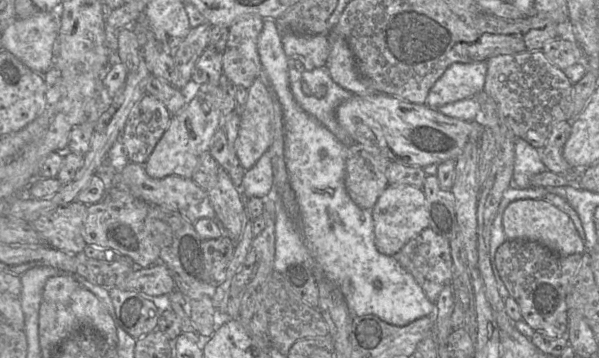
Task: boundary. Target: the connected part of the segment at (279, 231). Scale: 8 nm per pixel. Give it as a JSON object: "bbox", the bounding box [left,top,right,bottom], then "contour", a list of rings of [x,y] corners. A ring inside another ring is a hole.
{"bbox":[257,19,435,326],"contour":[[[264,19],[257,48],[263,77],[282,108],[285,163],[298,202],[298,215],[291,216],[280,199],[273,199],[276,216],[274,270],[284,274],[293,263],[309,263],[312,268],[320,269],[341,290],[353,316],[371,314],[395,326],[406,326],[422,317],[432,316],[435,312],[434,303],[426,297],[413,276],[401,267],[395,257],[381,254],[377,250],[372,210],[361,209],[350,198],[345,187],[346,147],[295,101],[289,86],[289,57],[283,50],[281,34],[275,20]],[[375,281],[381,282],[381,288],[375,287]]]}

